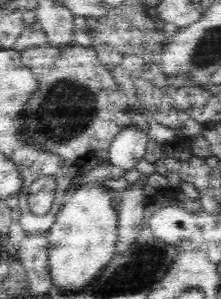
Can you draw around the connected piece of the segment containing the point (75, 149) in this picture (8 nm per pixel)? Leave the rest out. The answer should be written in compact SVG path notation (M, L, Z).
M66 45L66 47L28 47L21 52L22 65L32 69L38 89L28 99L25 114L21 121L21 135L23 139L29 139L36 148L44 148L44 151L60 156L62 168L67 173L76 175L78 171L92 158L105 155L108 152L112 140L122 129L134 125L128 111L132 108L126 95L111 75L111 71L104 66L98 58L98 53L92 47L80 47L80 45Z

